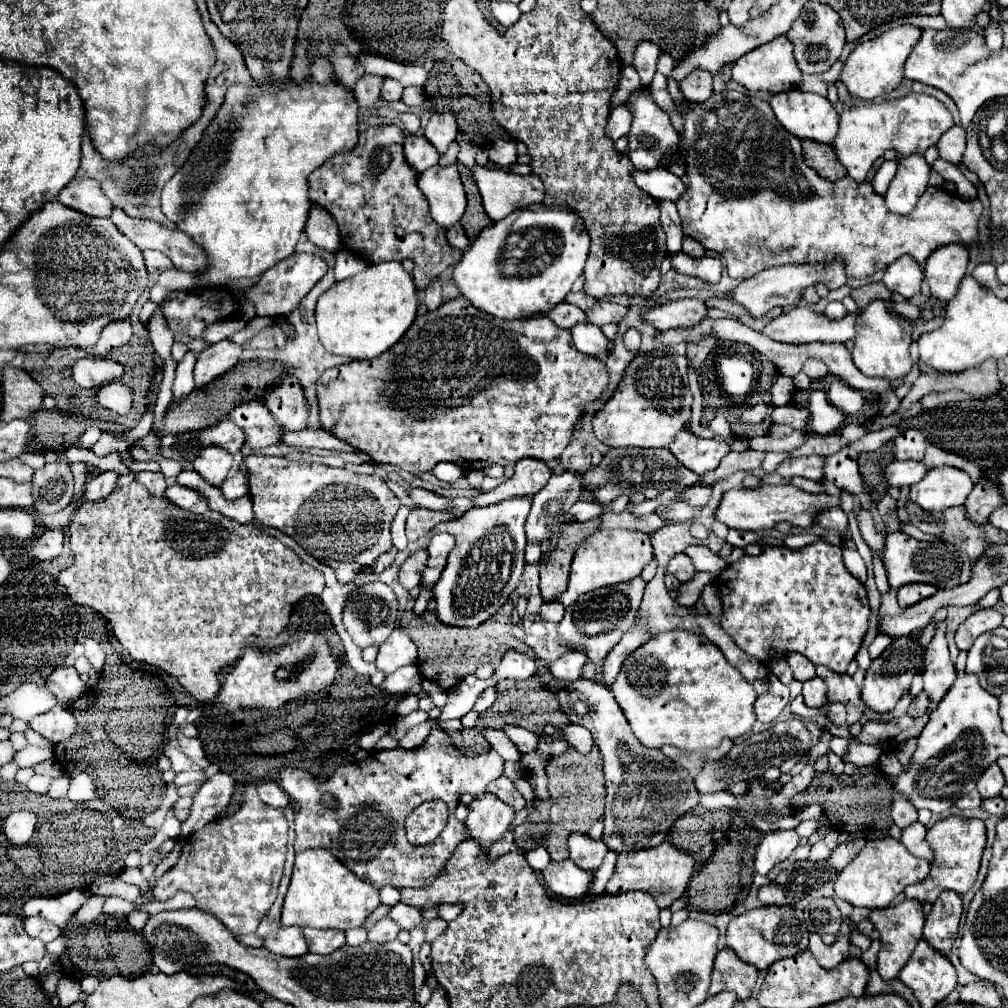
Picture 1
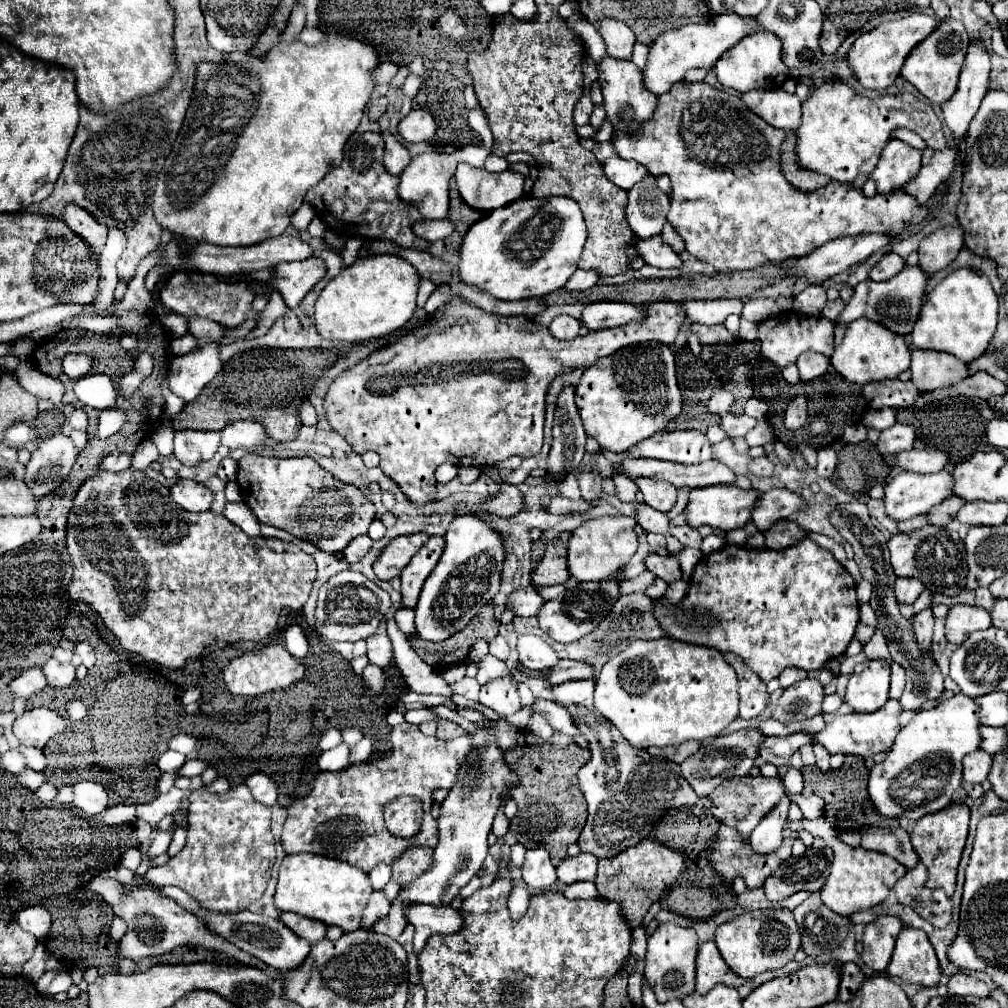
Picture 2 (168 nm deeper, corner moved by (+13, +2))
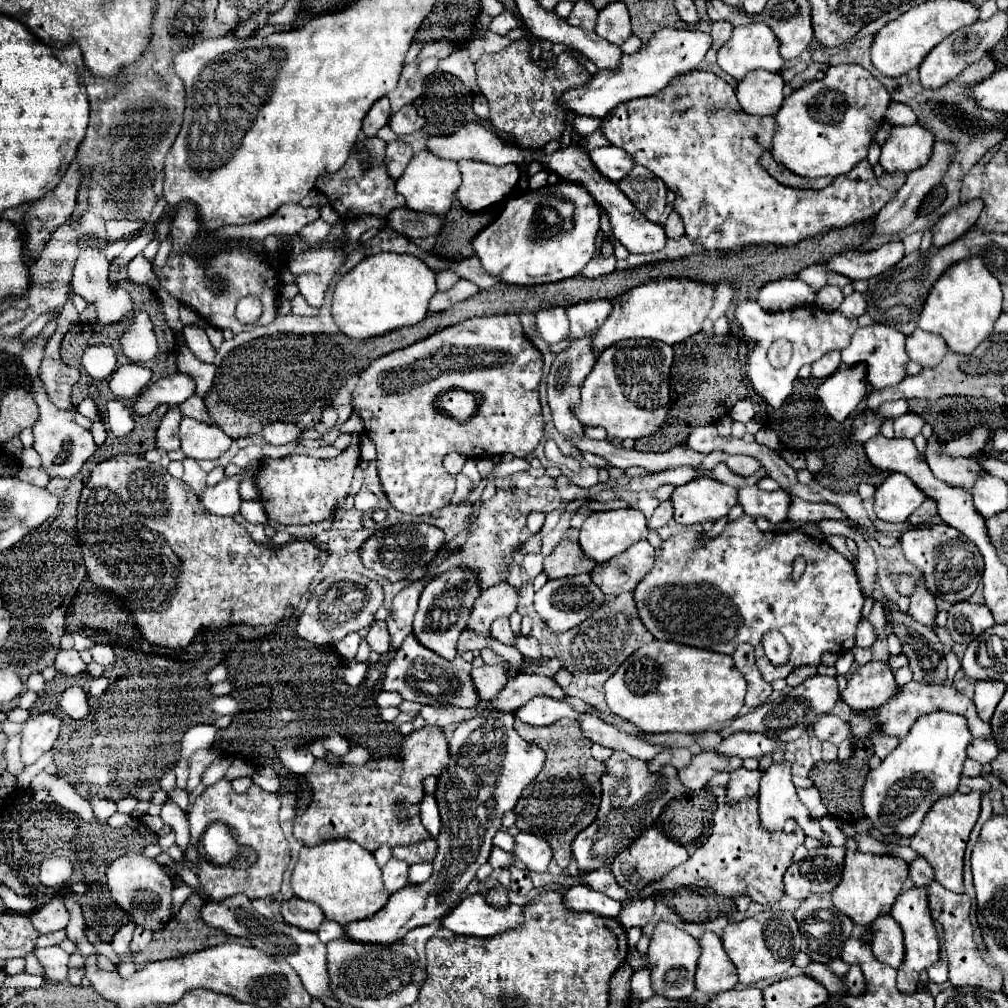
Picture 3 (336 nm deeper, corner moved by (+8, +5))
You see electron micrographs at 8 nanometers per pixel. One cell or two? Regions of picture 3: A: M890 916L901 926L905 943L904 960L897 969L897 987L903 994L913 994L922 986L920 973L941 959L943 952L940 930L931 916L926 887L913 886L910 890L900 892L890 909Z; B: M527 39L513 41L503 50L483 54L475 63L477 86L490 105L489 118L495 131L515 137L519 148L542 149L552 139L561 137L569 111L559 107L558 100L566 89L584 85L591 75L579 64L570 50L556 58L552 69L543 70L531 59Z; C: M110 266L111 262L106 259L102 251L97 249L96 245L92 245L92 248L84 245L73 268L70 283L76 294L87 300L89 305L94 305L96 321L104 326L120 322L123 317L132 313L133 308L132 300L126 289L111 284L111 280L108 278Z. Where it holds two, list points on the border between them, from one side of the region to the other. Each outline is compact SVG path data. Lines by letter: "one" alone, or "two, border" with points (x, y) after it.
A: one
B: one
C: one

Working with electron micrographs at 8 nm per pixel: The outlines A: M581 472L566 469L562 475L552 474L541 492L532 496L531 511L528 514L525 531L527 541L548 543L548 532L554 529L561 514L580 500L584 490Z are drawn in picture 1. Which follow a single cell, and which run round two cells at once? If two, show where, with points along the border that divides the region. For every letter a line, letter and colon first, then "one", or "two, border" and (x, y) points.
A: one

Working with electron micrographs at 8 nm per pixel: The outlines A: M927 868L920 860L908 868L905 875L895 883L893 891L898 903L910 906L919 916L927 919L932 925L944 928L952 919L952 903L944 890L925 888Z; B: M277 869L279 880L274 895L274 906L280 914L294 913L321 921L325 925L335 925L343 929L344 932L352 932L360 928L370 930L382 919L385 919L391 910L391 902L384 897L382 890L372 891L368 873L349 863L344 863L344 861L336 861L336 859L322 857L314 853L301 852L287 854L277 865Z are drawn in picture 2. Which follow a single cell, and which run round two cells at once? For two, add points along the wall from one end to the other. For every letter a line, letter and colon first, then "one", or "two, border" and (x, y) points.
A: one
B: two, border (372, 891), (362, 911), (359, 922), (361, 927)

